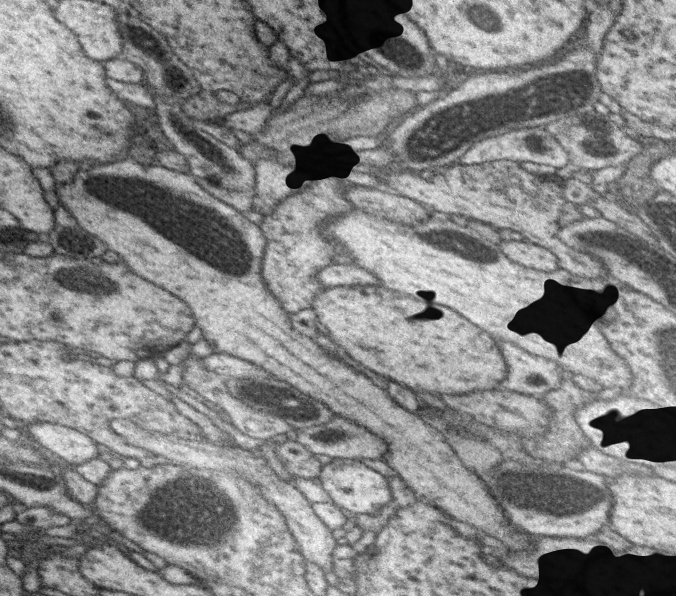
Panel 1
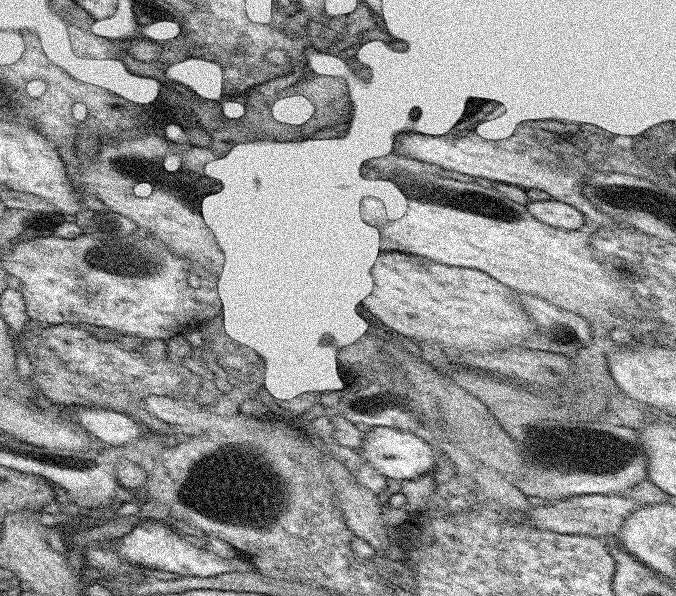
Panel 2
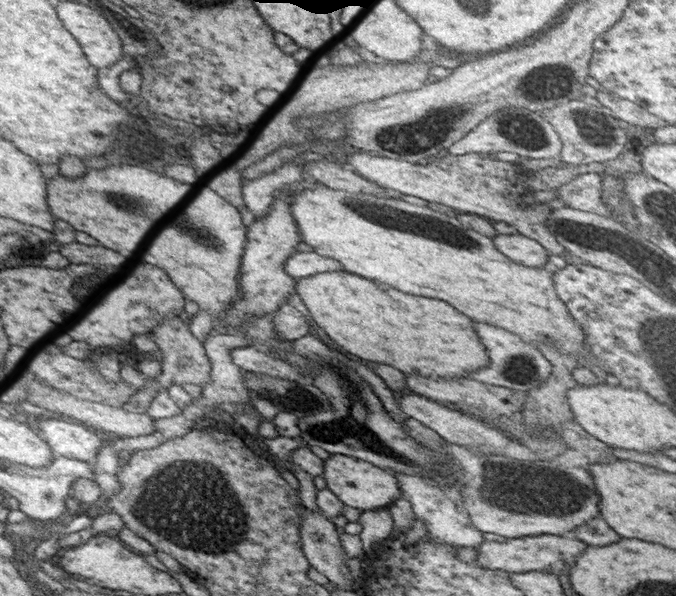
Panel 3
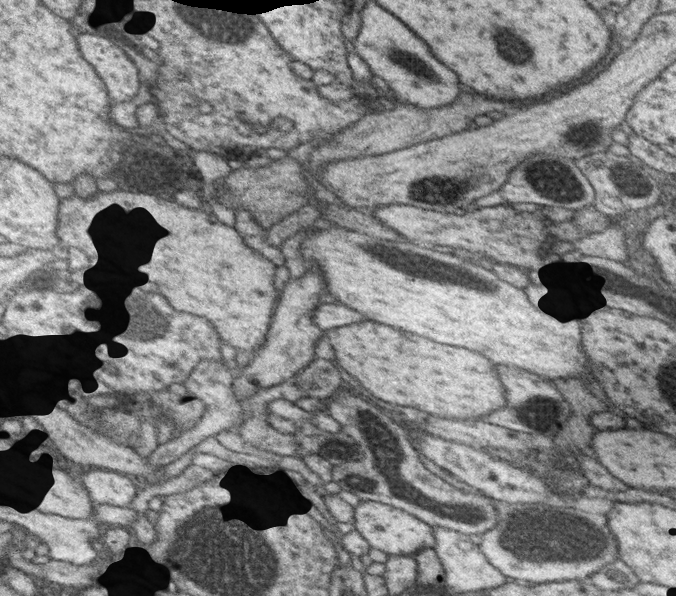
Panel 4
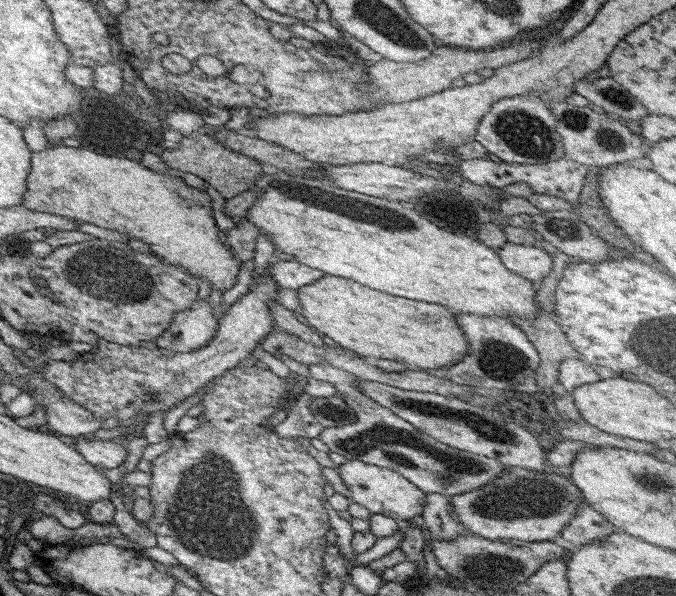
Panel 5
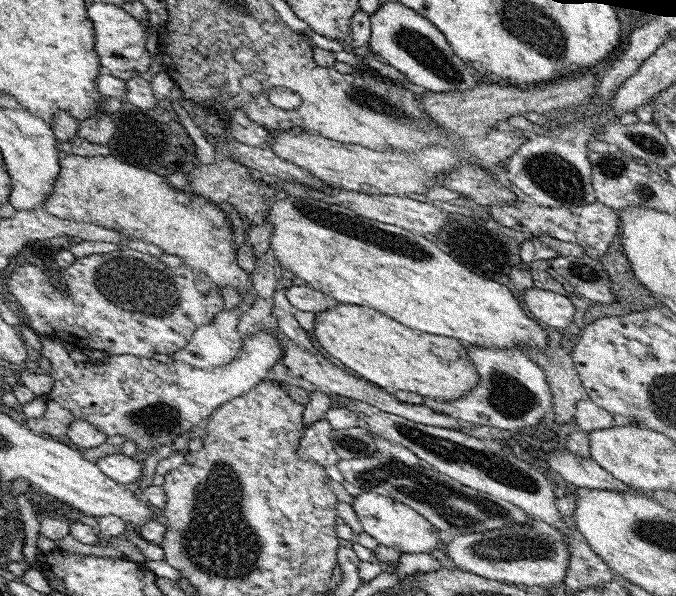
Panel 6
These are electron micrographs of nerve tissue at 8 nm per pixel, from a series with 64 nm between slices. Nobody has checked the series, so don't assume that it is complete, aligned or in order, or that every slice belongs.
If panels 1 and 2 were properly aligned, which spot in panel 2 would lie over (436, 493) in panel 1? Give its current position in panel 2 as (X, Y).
(475, 456)

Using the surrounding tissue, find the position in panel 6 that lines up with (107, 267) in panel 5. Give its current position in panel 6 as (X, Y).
(131, 280)

